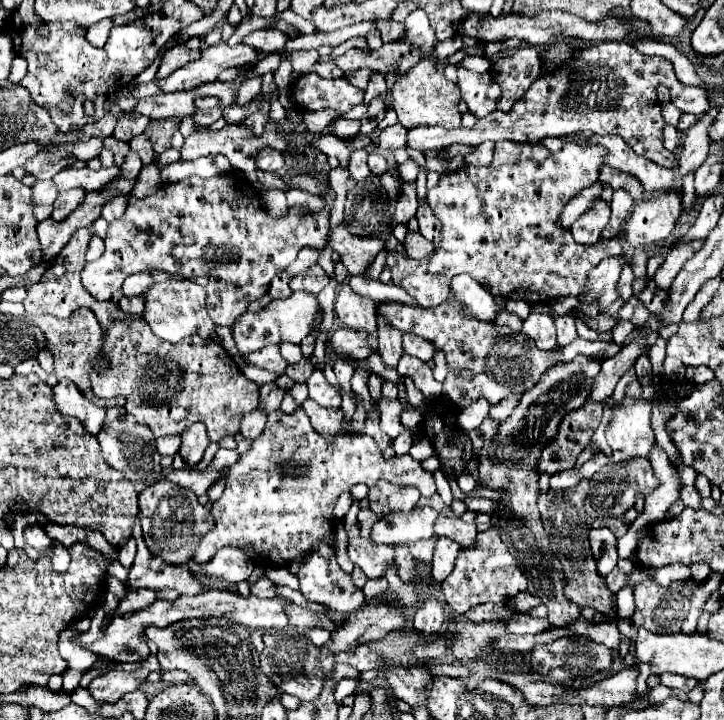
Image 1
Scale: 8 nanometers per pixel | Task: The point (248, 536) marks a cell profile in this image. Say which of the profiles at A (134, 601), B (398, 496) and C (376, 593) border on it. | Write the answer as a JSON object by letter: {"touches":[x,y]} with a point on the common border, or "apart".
{"A":"apart","B":{"touches":[400,484]},"C":{"touches":[363,595]}}

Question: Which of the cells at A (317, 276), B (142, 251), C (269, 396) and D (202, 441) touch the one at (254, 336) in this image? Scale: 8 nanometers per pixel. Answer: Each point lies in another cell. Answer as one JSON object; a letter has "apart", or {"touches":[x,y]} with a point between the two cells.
{"A":{"touches":[305,291]},"B":{"touches":[237,319]},"C":"apart","D":"apart"}

